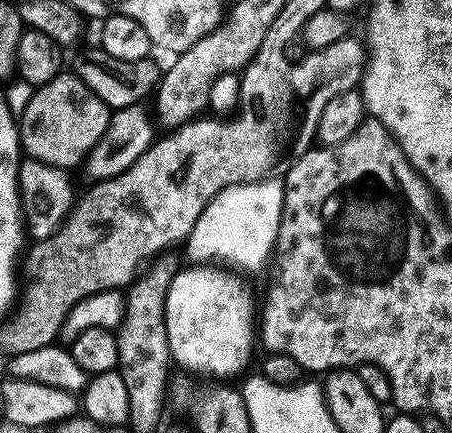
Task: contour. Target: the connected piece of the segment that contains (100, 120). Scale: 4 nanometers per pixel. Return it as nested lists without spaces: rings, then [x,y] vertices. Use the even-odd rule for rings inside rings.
[[[60,73],[43,87],[34,88],[31,100],[28,101],[27,108],[24,109],[17,124],[21,150],[29,158],[41,163],[74,169],[77,163],[78,166],[85,164],[90,150],[98,144],[106,131],[106,126],[110,124],[111,114],[111,108],[107,107],[104,101],[100,101],[100,97],[96,97],[96,93],[92,93],[92,89],[88,89],[88,85],[84,85],[84,81],[79,79],[77,74]]]

